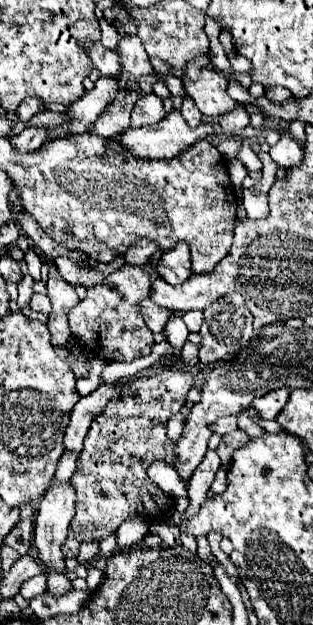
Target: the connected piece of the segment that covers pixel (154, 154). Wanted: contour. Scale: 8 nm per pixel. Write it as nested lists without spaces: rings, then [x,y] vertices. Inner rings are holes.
[[[172,110],[170,116],[166,116],[166,120],[162,120],[162,124],[154,124],[154,126],[146,126],[146,128],[126,128],[124,132],[112,136],[110,140],[114,140],[118,146],[124,148],[124,152],[128,152],[134,158],[148,158],[148,160],[170,160],[174,156],[178,156],[178,152],[190,148],[190,144],[216,134],[216,126],[210,122],[200,124],[196,130],[190,130],[182,118],[182,114],[178,110]]]

